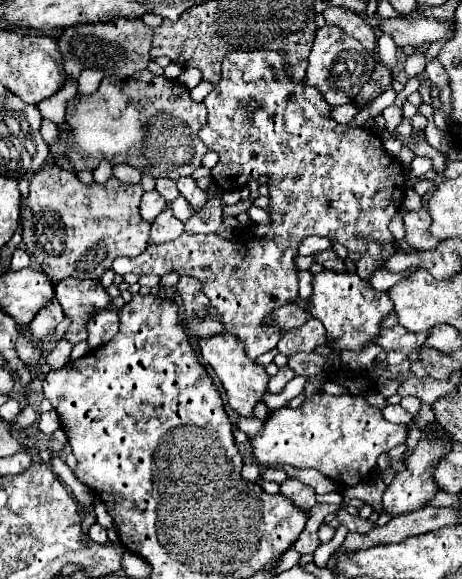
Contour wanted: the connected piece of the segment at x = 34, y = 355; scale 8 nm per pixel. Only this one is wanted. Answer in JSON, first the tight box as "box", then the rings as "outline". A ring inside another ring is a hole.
{"box":[16,334,42,364],"outline":[[[20,334],[20,340],[16,344],[16,350],[18,350],[18,356],[24,364],[38,364],[38,360],[42,358],[42,348],[38,346],[26,346],[26,338],[24,334]]]}

